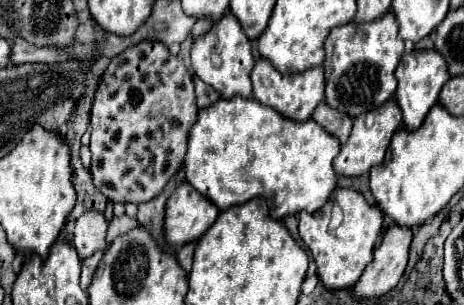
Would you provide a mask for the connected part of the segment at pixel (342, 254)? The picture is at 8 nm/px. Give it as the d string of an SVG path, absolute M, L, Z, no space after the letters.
M338 187L332 195L332 201L340 203L340 207L344 211L344 219L338 229L334 229L334 231L328 229L328 223L330 223L330 205L328 205L316 213L302 211L298 215L298 219L300 219L298 231L300 231L304 245L312 251L316 271L318 271L318 277L324 283L324 287L350 289L350 287L354 287L354 283L358 281L358 277L366 269L366 265L372 261L372 251L376 247L378 233L382 227L382 211L378 207L368 205L366 199L354 189Z

